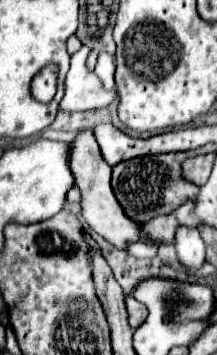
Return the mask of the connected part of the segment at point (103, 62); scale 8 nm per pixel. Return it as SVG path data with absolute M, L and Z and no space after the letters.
M102 52L102 54L98 56L98 64L96 64L94 74L100 78L104 90L114 90L114 86L116 86L116 84L114 84L114 60L112 60L110 54Z

